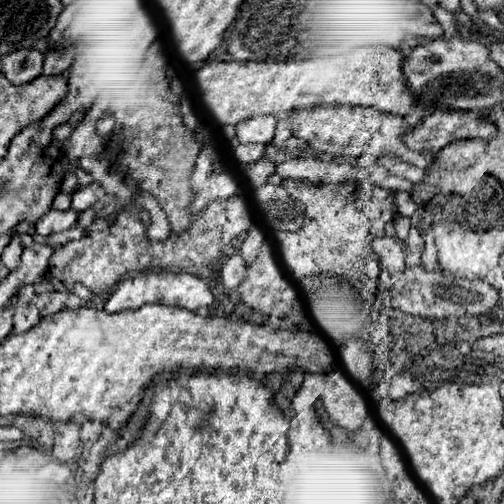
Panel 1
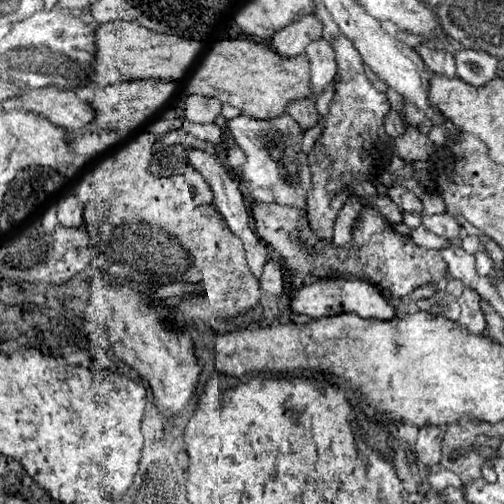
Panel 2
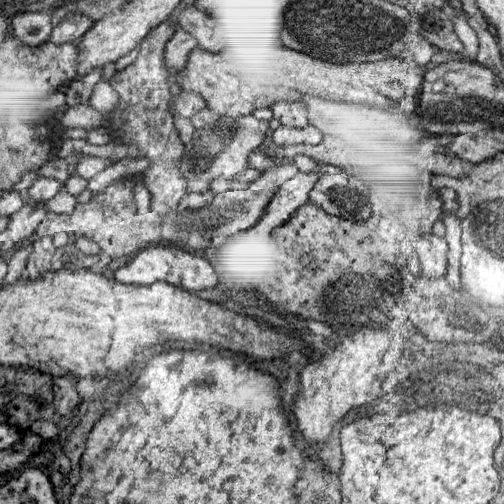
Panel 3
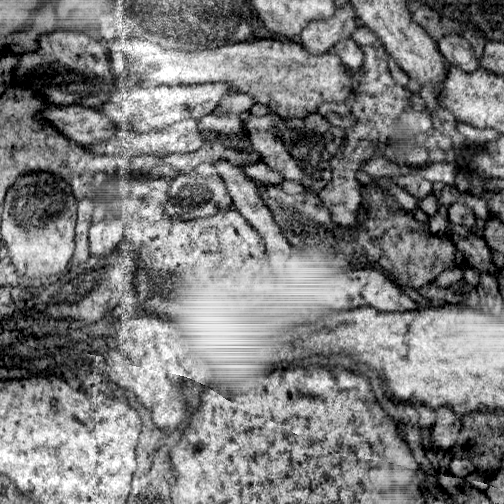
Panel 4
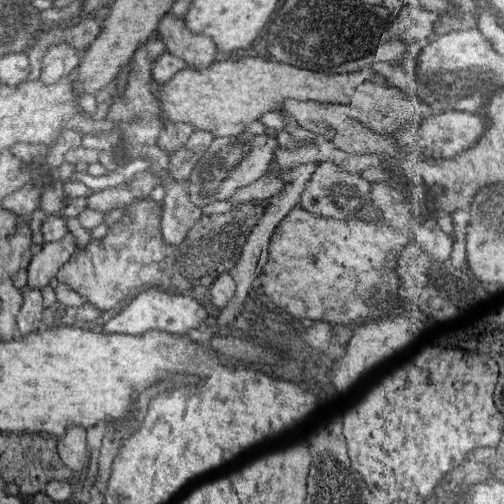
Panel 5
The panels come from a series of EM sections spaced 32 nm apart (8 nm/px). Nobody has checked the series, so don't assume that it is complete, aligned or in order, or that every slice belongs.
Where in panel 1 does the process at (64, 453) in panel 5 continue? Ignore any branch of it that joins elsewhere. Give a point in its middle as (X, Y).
(67, 447)

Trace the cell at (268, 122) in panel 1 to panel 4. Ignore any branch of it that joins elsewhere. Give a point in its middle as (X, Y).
(233, 105)

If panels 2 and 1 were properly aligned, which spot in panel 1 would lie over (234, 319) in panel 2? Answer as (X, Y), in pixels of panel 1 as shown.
(263, 316)

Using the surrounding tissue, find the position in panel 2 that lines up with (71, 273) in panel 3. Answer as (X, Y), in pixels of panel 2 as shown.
(438, 318)

